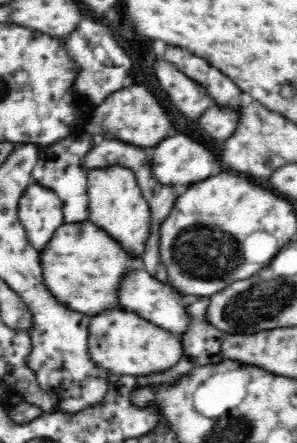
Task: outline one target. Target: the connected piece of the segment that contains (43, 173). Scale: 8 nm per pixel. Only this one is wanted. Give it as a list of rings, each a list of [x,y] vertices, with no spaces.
[[[83,132],[81,136],[67,136],[55,145],[41,146],[39,160],[32,170],[32,176],[42,187],[52,190],[62,200],[66,223],[85,222],[89,219],[89,195],[87,170],[81,168],[82,158],[95,146],[95,137]]]

